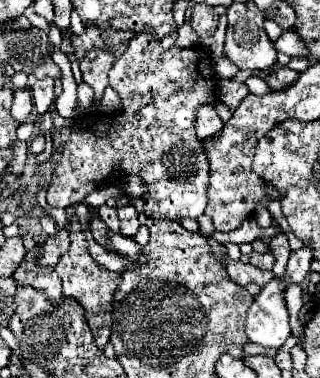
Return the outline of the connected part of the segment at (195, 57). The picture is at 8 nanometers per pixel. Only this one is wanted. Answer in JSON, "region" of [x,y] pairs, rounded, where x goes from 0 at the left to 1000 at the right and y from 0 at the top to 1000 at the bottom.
{"region":[[[447,85],[447,90],[422,90],[416,106],[409,106],[409,116],[403,116],[403,127],[397,127],[397,138],[391,138],[372,159],[359,159],[359,169],[353,169],[353,180],[347,180],[347,190],[341,190],[341,206],[347,206],[347,233],[378,254],[378,270],[384,270],[378,302],[372,302],[359,317],[341,323],[341,339],[328,339],[328,344],[291,344],[291,339],[278,339],[278,323],[266,323],[266,333],[241,339],[234,349],[216,349],[209,339],[184,339],[184,344],[172,339],[172,344],[166,344],[166,376],[197,381],[197,386],[203,386],[203,402],[197,402],[197,413],[191,413],[184,434],[172,439],[166,476],[159,476],[153,497],[147,497],[147,540],[153,540],[153,545],[172,545],[172,550],[209,550],[209,545],[228,545],[228,540],[241,540],[241,534],[259,534],[266,519],[272,519],[278,508],[291,508],[297,497],[309,497],[309,492],[322,487],[322,476],[328,476],[347,455],[353,455],[359,466],[372,466],[372,460],[434,460],[434,466],[453,476],[453,487],[459,487],[459,513],[447,519],[447,524],[459,529],[459,545],[453,545],[453,566],[459,566],[459,571],[472,571],[472,577],[528,577],[528,582],[553,582],[553,577],[566,577],[566,571],[584,571],[584,577],[616,577],[616,571],[628,571],[628,566],[641,561],[641,545],[647,545],[641,497],[653,492],[653,429],[647,429],[647,413],[641,413],[641,402],[634,402],[628,370],[622,370],[616,354],[609,354],[609,291],[616,291],[616,280],[628,280],[628,275],[666,275],[672,259],[678,259],[678,206],[672,206],[672,196],[666,196],[666,159],[659,159],[659,148],[625,124],[544,122],[525,132],[513,132],[500,108],[472,95],[472,85]]]}

